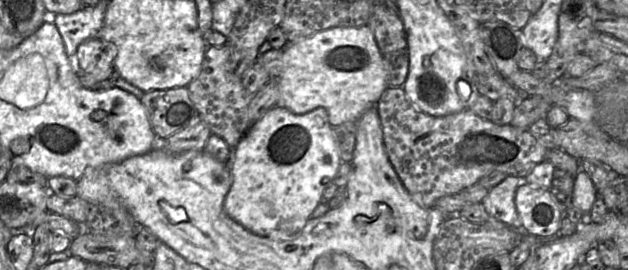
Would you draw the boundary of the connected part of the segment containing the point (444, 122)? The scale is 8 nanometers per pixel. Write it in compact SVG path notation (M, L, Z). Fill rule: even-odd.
M388 86L377 102L383 141L389 161L412 199L422 208L434 207L435 201L446 195L457 194L472 186L485 175L499 171L508 175L526 177L539 163L546 160L548 149L529 130L498 125L483 119L472 111L463 110L443 117L434 117L415 108L402 87Z

